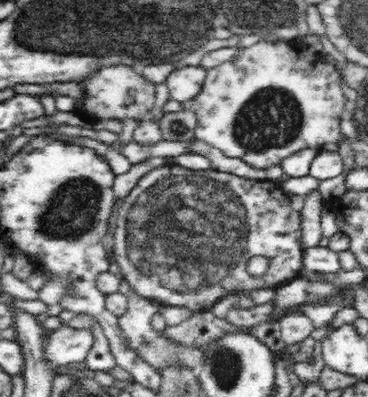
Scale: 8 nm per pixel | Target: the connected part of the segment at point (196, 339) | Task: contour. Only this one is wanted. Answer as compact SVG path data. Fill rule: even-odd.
M206 309L196 311L190 316L190 319L178 325L166 325L162 336L189 347L202 347L209 342L221 339L221 336L228 331L249 332L249 330L248 328L238 328L224 318L214 316L211 309Z

